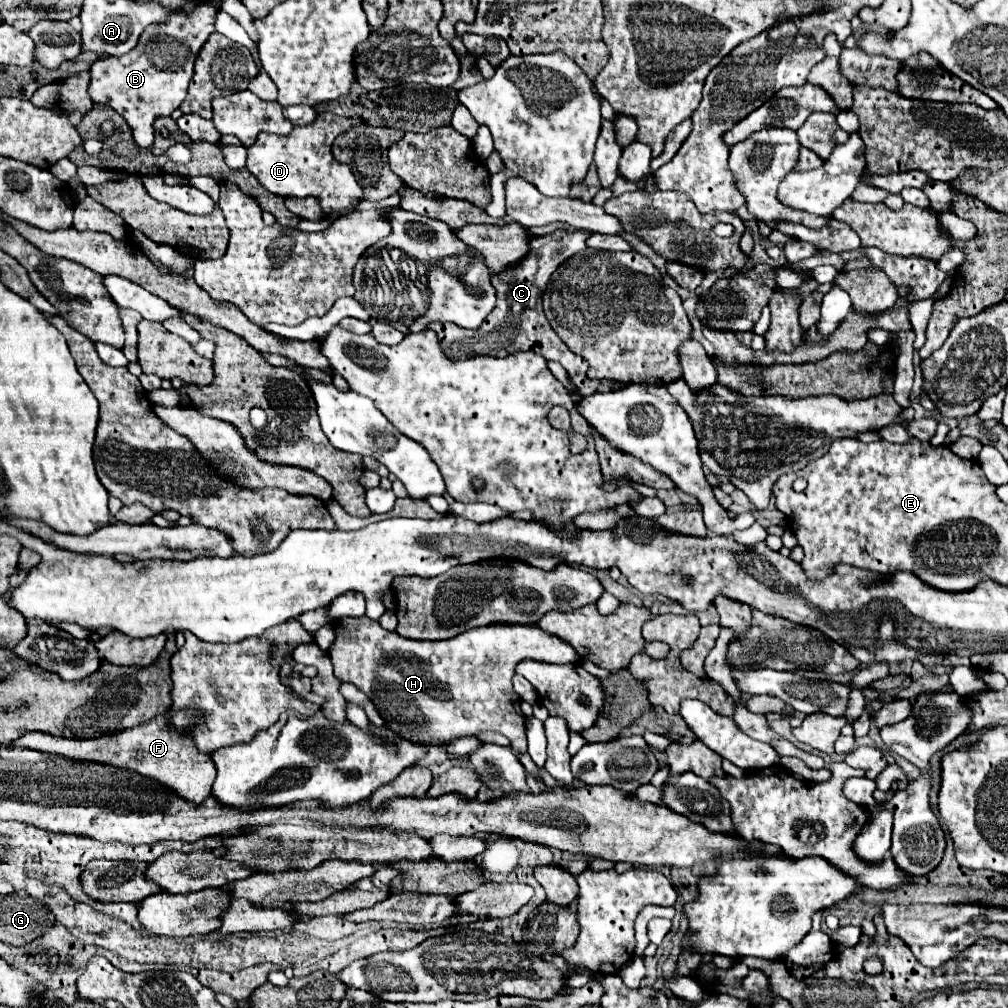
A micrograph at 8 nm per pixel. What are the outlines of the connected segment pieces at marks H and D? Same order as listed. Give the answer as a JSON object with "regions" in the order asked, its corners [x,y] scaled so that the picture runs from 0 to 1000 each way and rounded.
{"regions":[[[[357,611],[357,613],[339,613],[331,619],[331,625],[333,625],[333,633],[325,645],[325,651],[331,659],[331,669],[335,675],[339,677],[347,677],[351,681],[355,681],[373,700],[373,704],[377,706],[377,710],[383,714],[383,720],[391,726],[395,726],[397,730],[403,730],[405,734],[411,734],[415,738],[423,738],[423,740],[437,740],[440,736],[446,736],[448,732],[458,732],[458,730],[470,730],[474,726],[482,726],[482,724],[488,724],[488,726],[496,726],[500,728],[506,738],[508,738],[508,744],[510,746],[522,746],[522,726],[520,726],[520,718],[522,718],[522,712],[516,704],[516,690],[510,687],[508,683],[508,671],[510,671],[510,663],[514,657],[518,655],[534,655],[534,653],[540,653],[540,657],[548,657],[548,659],[569,659],[573,657],[573,647],[562,639],[560,635],[556,635],[554,631],[548,631],[548,629],[542,629],[538,627],[532,619],[528,621],[516,621],[516,619],[490,619],[490,621],[478,621],[478,623],[470,623],[470,625],[462,625],[458,627],[456,631],[452,633],[444,633],[444,635],[405,635],[393,627],[385,627],[381,625],[375,617],[367,615],[365,611]]],[[[319,111],[310,123],[292,125],[286,135],[258,131],[254,141],[246,147],[244,167],[270,192],[282,196],[312,194],[319,204],[321,216],[329,216],[337,210],[351,208],[351,204],[361,198],[361,191],[349,167],[331,159],[329,141],[337,131],[343,131],[343,127],[351,127],[355,121],[359,123],[357,117],[343,117],[331,111]]]]}

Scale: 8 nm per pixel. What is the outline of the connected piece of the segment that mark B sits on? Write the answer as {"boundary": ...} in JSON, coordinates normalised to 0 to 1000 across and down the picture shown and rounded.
{"boundary":[[[196,4],[190,12],[173,12],[169,16],[167,22],[157,24],[157,26],[149,26],[145,28],[145,32],[141,32],[137,46],[133,50],[129,50],[123,56],[105,56],[97,62],[91,63],[89,67],[89,97],[93,103],[105,103],[111,109],[115,109],[131,127],[131,135],[133,139],[143,145],[149,147],[153,141],[153,119],[157,115],[169,115],[185,97],[187,91],[187,83],[190,79],[190,71],[192,71],[192,60],[198,52],[198,48],[204,44],[204,40],[208,38],[208,34],[212,32],[212,20],[214,20],[216,8],[210,4]]]}

